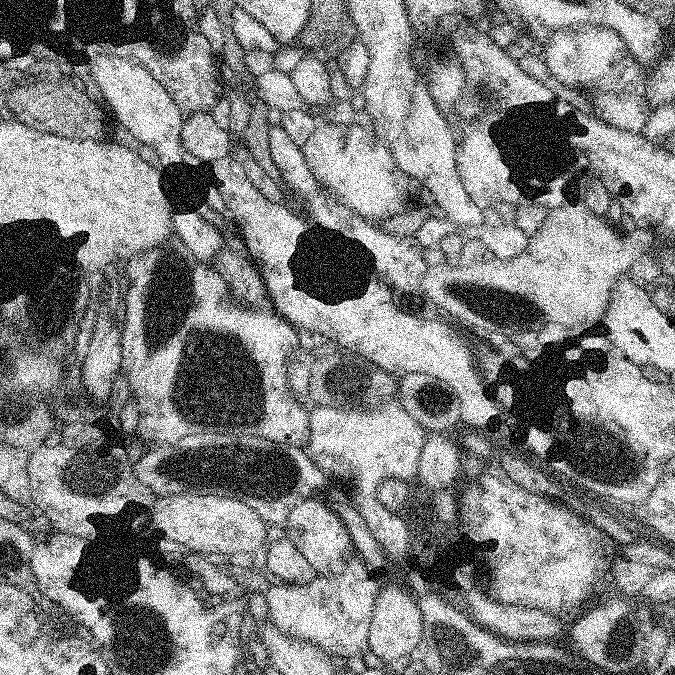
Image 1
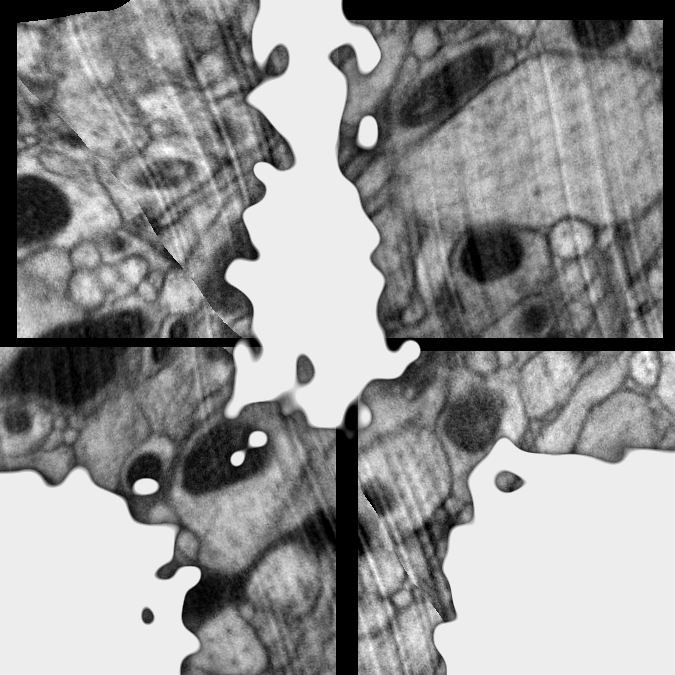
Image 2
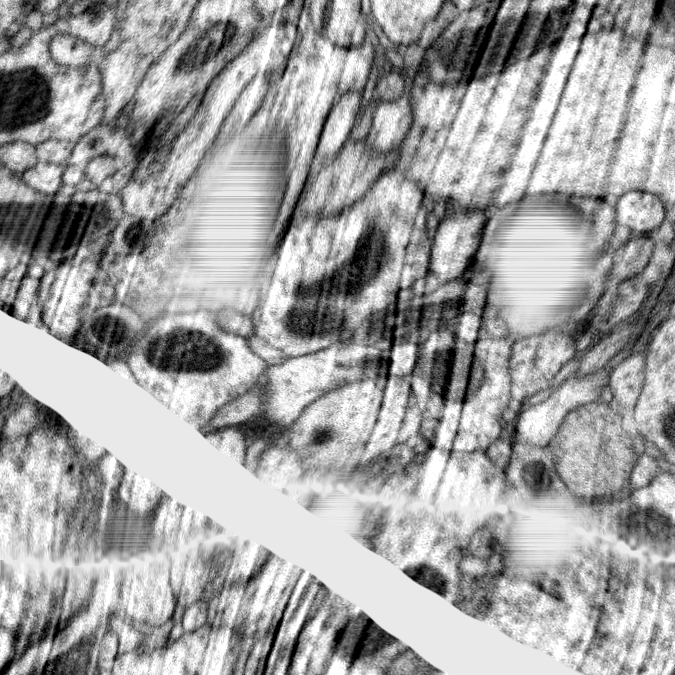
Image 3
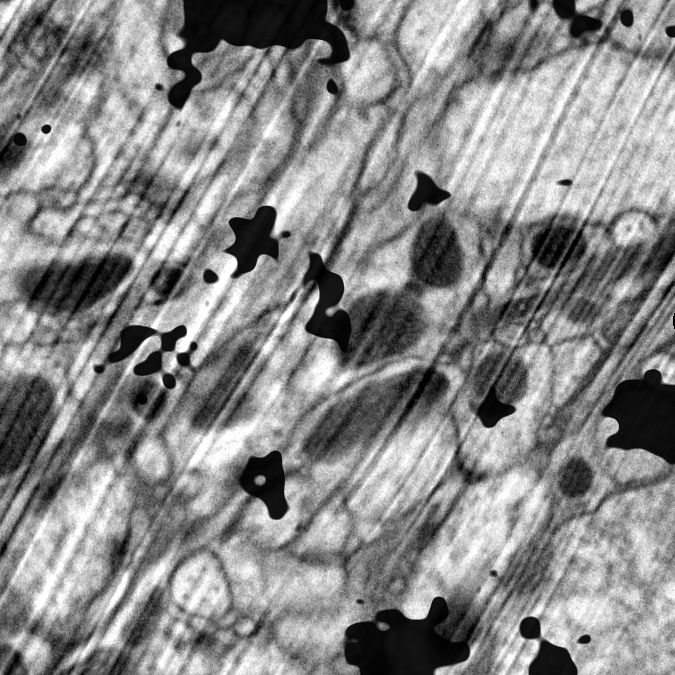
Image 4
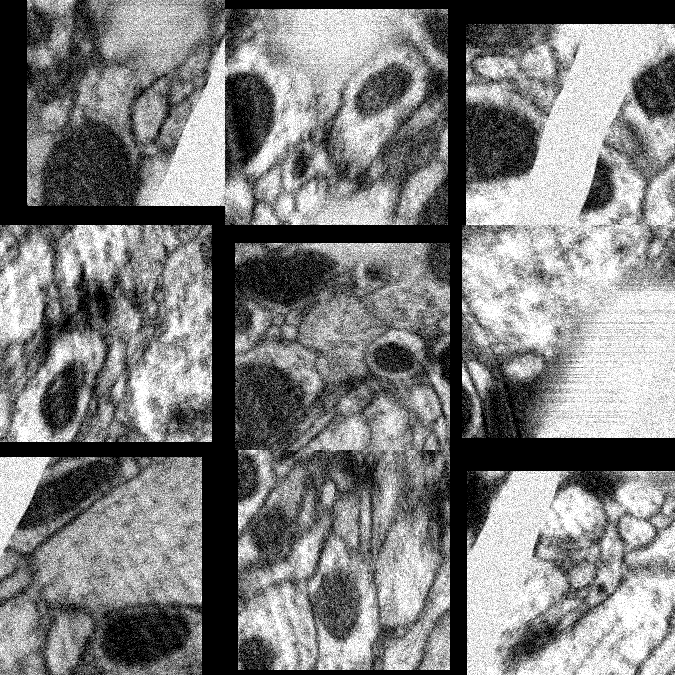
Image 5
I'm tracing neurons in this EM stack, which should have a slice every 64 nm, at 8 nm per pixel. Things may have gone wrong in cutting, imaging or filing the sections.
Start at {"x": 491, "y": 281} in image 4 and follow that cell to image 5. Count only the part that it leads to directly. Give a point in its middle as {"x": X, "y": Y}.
{"x": 72, "y": 627}

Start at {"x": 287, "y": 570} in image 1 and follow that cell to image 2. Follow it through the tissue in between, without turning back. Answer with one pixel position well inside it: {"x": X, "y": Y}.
{"x": 384, "y": 572}

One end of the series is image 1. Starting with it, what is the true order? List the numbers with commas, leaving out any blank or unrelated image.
1, 4, 3, 2, 5

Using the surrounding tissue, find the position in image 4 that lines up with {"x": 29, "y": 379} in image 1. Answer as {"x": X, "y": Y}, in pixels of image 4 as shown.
{"x": 566, "y": 287}

